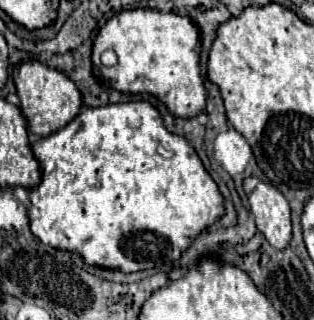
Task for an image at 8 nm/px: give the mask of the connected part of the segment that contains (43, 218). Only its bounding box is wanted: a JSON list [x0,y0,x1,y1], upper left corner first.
[28,100,224,272]

